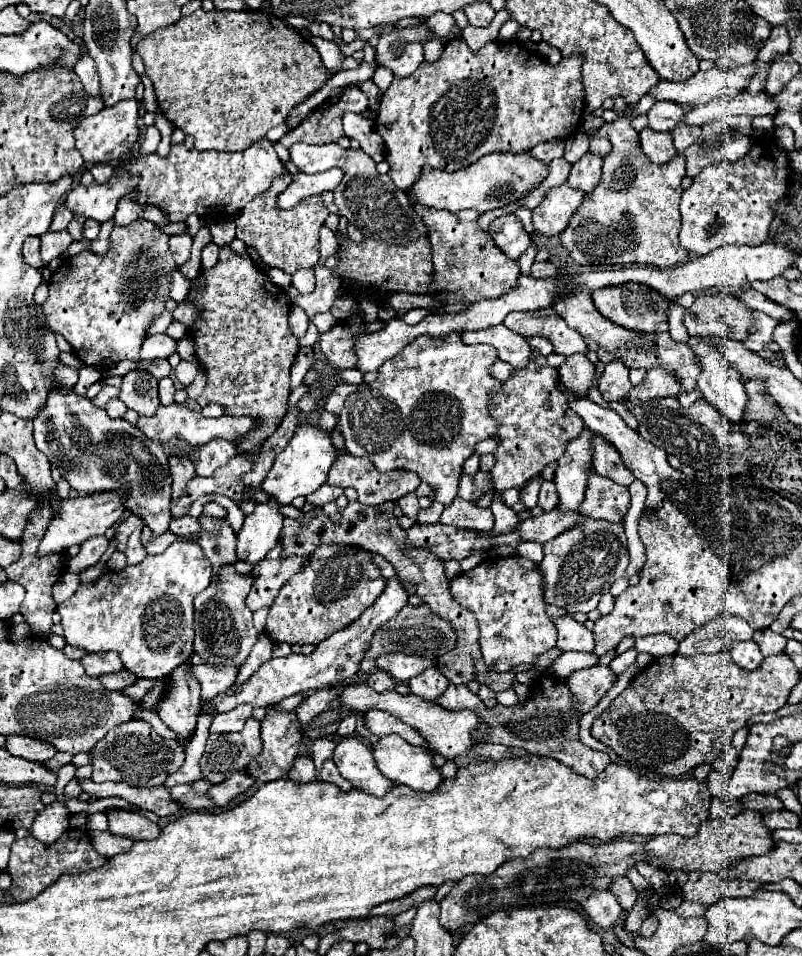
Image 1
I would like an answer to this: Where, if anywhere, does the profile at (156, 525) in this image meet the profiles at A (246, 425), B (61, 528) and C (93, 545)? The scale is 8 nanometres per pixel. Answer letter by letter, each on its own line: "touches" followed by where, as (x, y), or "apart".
A: touches (147, 436)
B: touches (112, 490)
C: apart

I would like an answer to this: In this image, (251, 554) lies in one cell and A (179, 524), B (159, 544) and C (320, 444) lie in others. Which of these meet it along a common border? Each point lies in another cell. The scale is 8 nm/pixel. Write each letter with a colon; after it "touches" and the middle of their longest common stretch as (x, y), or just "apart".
A: apart
B: apart
C: touches (276, 499)

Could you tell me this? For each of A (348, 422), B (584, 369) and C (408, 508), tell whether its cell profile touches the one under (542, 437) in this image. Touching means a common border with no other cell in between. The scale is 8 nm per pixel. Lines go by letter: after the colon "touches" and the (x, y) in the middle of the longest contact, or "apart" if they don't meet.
A: touches (490, 413)
B: touches (558, 376)
C: apart

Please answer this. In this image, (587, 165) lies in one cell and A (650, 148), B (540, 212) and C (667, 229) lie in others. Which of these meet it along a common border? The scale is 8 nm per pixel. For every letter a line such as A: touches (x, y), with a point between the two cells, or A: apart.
A: apart
B: touches (574, 188)
C: touches (599, 179)

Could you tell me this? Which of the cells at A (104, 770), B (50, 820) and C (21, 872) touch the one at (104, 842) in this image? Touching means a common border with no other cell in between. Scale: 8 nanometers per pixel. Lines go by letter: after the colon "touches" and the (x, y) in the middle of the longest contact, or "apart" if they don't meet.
A: apart
B: apart
C: touches (95, 848)

